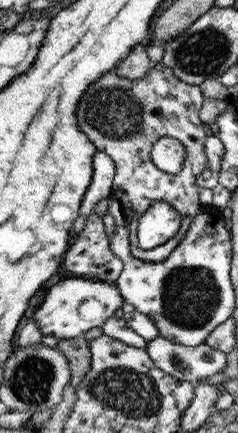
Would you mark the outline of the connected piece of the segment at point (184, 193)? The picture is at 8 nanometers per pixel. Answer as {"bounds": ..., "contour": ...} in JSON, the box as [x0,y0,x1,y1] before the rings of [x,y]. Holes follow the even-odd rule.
{"bounds":[76,63,208,262],"contour":[[[159,63],[155,68],[151,68],[149,73],[141,79],[127,79],[117,75],[114,70],[108,71],[94,83],[92,87],[82,96],[78,103],[76,112],[77,123],[80,123],[81,131],[92,139],[97,149],[107,152],[112,157],[116,165],[113,178],[113,188],[109,197],[119,200],[123,207],[125,223],[127,224],[128,236],[130,239],[130,250],[132,254],[145,262],[165,262],[170,254],[176,250],[176,247],[186,237],[194,218],[202,209],[199,201],[199,186],[196,179],[208,169],[208,156],[205,153],[205,131],[203,123],[199,119],[199,109],[203,105],[205,97],[200,90],[199,85],[185,83],[184,80],[177,79],[173,75],[173,70]],[[172,137],[178,139],[186,147],[186,158],[182,170],[177,174],[171,175],[168,172],[161,171],[151,158],[153,145],[161,138]],[[158,199],[164,199],[171,207],[174,207],[181,216],[180,231],[169,241],[166,241],[163,247],[143,250],[139,248],[137,242],[137,225],[141,216],[151,207],[151,204]]]}

